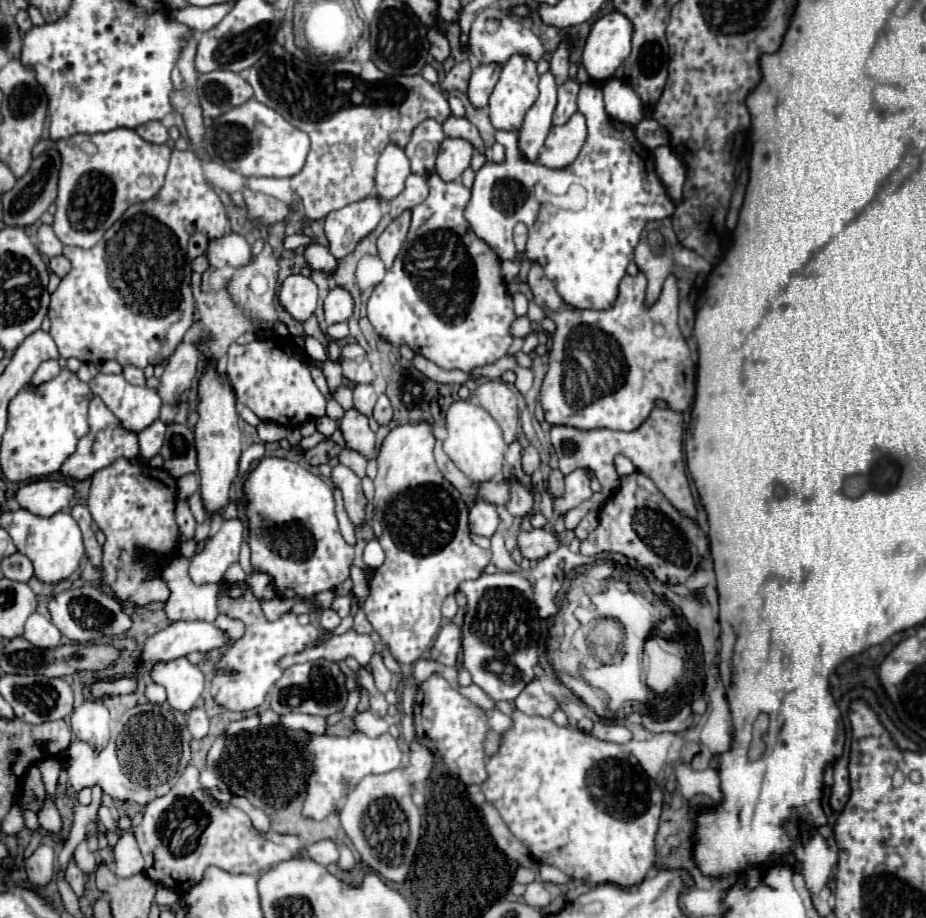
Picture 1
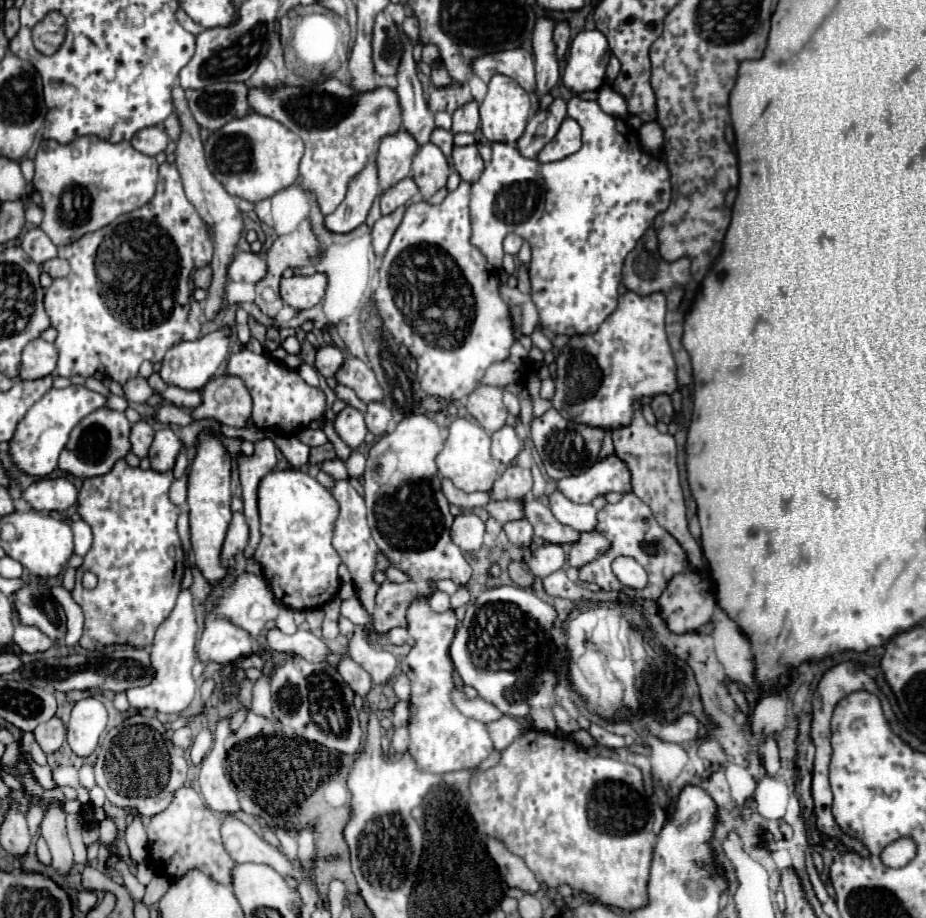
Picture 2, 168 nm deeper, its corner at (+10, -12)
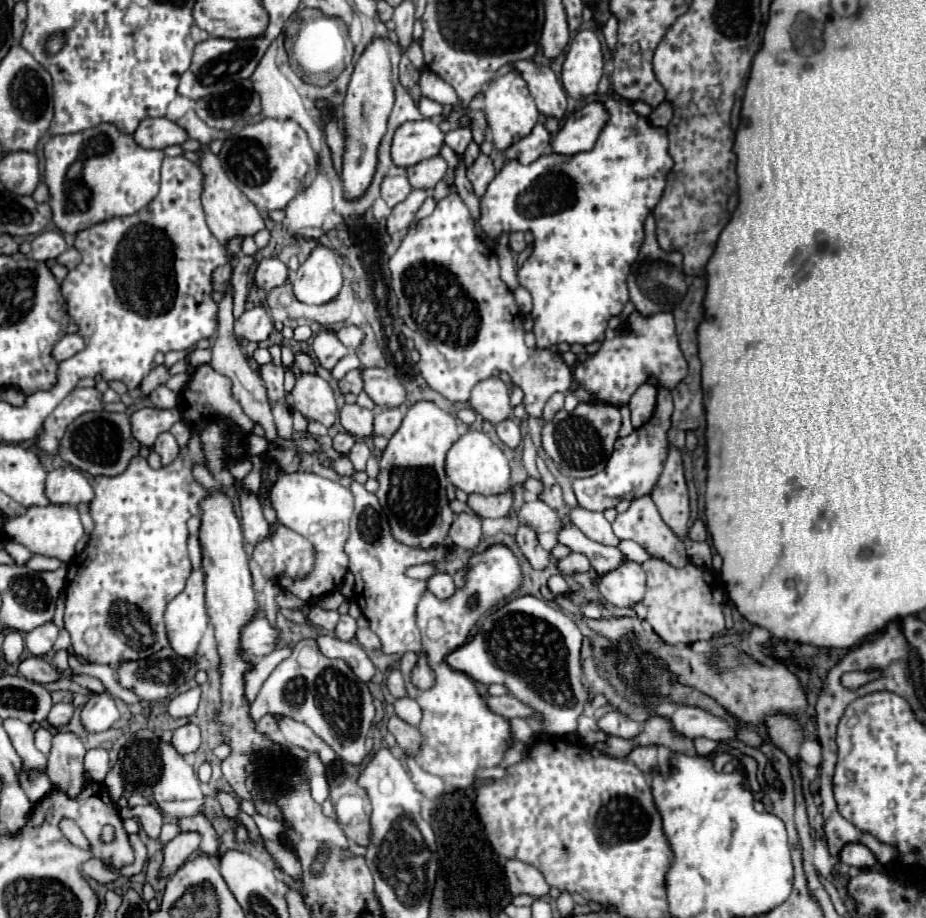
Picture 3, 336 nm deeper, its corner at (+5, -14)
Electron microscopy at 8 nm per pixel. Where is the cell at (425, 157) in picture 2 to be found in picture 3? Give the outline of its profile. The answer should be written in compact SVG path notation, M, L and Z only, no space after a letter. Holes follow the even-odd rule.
M435 156L421 160L419 164L415 164L415 168L407 168L407 178L413 188L429 190L445 176L445 170L447 170L447 162L441 156Z

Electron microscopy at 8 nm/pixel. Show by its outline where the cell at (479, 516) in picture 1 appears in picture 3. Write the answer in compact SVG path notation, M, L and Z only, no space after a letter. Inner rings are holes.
M457 514L449 528L449 538L457 548L473 550L481 540L481 520L475 514Z

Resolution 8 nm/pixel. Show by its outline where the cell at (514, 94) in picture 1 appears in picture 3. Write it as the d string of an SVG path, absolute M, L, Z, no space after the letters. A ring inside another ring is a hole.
M517 70L489 82L483 96L485 96L485 116L487 116L487 122L489 122L489 130L491 130L495 148L507 150L511 144L525 138L533 130L533 126L537 124L539 110L533 102L529 88L527 88L527 82L523 80L523 76L519 76Z

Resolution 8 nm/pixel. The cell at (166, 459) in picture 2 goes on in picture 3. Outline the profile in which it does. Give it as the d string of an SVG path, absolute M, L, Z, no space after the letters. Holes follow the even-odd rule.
M163 432L163 434L157 436L157 440L153 444L153 450L161 456L163 464L171 464L175 460L175 456L179 454L179 444L173 438L171 432Z

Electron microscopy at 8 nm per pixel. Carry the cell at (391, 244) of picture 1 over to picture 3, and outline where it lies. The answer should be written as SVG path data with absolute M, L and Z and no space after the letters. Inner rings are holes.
M411 190L411 196L407 196L407 200L399 202L391 216L387 218L387 230L389 234L397 232L397 230L403 230L403 228L409 228L413 218L415 218L415 212L421 208L423 200L429 196L427 190Z

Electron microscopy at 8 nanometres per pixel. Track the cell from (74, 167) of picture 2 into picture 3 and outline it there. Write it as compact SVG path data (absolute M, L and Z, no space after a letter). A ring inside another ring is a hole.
M97 124L95 128L83 132L53 136L45 144L45 184L51 192L49 206L53 210L53 224L65 234L77 234L107 218L139 212L159 192L159 168L163 158L163 150L141 148L139 144L135 144L133 136L119 132L113 124Z

